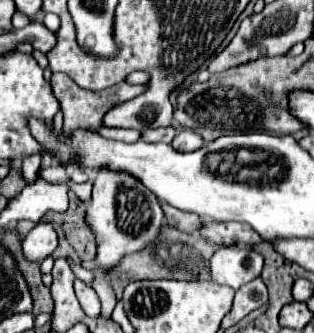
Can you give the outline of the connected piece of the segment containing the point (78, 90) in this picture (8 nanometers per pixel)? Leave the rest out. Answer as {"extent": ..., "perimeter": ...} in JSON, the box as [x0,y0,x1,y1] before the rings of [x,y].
{"extent":[51,72,145,136],"perimeter":[[[53,72],[51,76],[51,84],[53,84],[53,92],[57,96],[57,100],[61,102],[61,110],[63,110],[63,132],[69,136],[69,132],[75,132],[77,128],[85,128],[85,130],[95,130],[101,128],[103,124],[103,116],[109,108],[113,108],[115,104],[121,104],[125,100],[131,100],[135,96],[139,96],[145,86],[131,86],[127,82],[119,82],[115,86],[109,86],[105,90],[93,92],[93,90],[85,90],[81,86],[77,86],[67,74],[63,72]]]}

